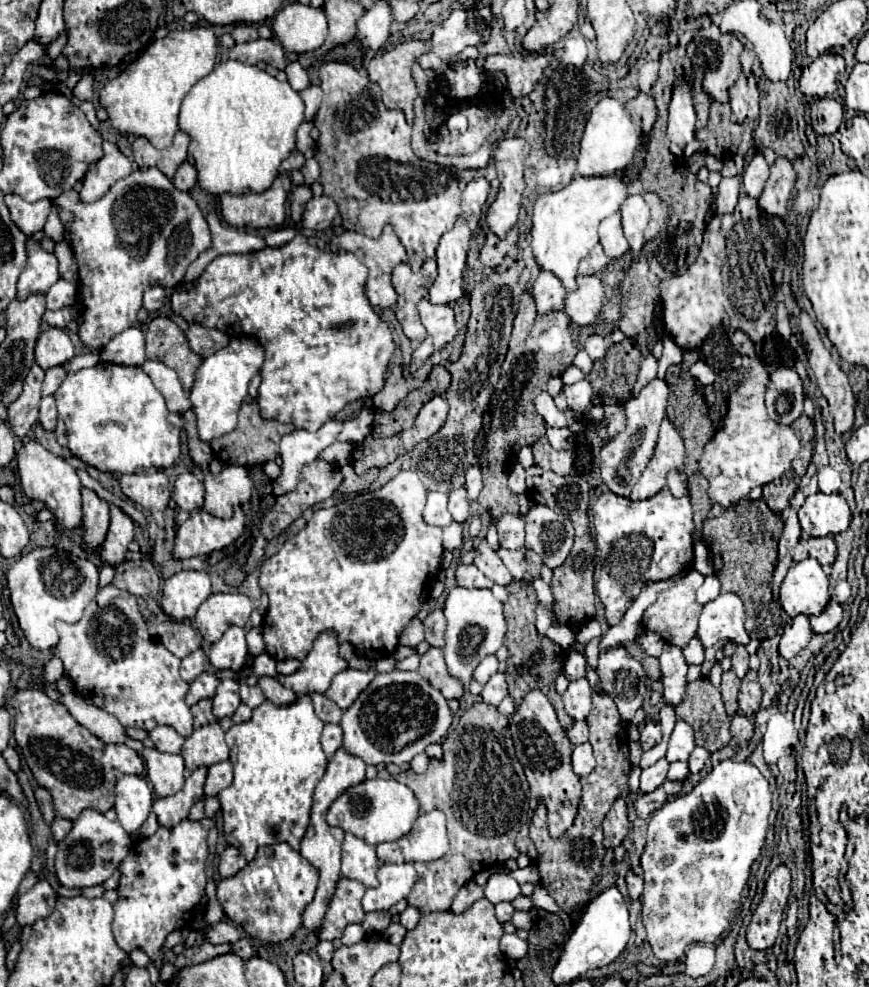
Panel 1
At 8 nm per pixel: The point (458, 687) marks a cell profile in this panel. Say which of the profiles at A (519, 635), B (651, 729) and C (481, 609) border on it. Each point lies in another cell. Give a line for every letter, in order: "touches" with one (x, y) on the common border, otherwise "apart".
A: apart
B: apart
C: touches (450, 672)

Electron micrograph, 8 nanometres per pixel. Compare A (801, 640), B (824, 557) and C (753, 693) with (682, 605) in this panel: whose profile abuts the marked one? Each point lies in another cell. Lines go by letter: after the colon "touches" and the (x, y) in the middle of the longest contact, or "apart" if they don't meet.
A: apart
B: apart
C: apart

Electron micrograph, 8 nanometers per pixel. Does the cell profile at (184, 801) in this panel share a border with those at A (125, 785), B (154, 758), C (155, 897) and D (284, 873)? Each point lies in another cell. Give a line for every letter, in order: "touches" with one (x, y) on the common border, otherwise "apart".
A: touches (152, 804)
B: touches (173, 793)
C: touches (173, 825)
D: apart

